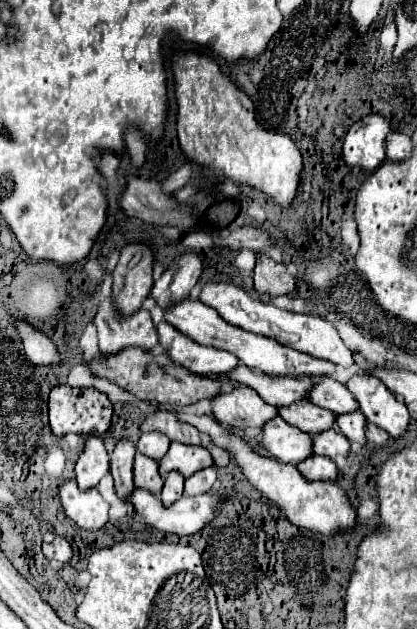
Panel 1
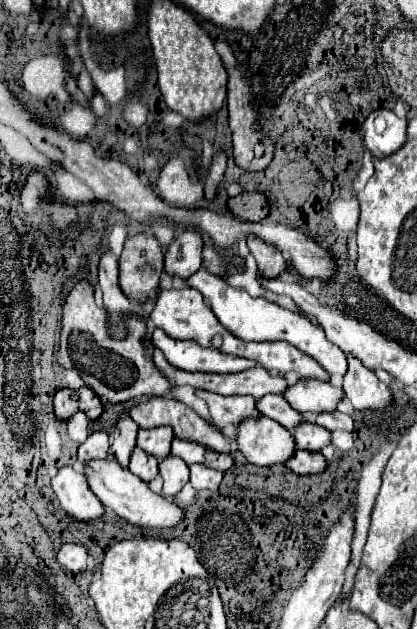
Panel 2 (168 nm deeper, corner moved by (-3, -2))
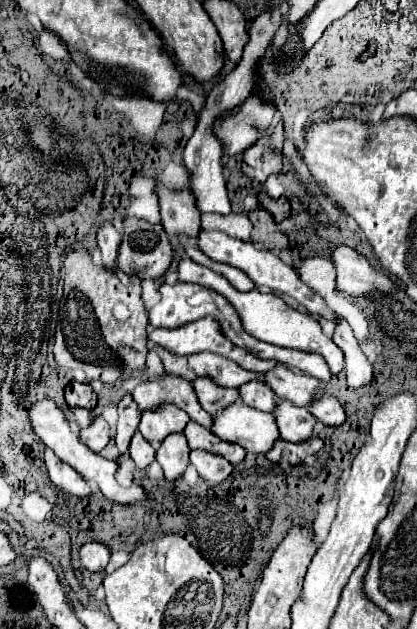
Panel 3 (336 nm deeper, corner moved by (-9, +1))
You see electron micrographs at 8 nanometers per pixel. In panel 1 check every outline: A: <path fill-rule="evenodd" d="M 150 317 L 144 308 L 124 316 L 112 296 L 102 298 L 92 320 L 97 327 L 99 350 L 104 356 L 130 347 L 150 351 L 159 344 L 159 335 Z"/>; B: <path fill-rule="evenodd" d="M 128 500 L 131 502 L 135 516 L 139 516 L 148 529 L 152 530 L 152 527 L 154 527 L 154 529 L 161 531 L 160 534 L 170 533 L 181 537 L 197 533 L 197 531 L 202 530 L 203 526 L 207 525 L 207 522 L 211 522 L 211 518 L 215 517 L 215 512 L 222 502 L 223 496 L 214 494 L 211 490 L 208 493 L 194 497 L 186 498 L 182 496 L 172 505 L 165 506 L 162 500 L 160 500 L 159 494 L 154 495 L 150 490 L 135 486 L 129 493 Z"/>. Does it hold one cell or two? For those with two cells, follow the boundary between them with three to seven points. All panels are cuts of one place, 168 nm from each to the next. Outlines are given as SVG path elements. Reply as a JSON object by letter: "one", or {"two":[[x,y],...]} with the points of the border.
{"A":"one","B":"one"}

